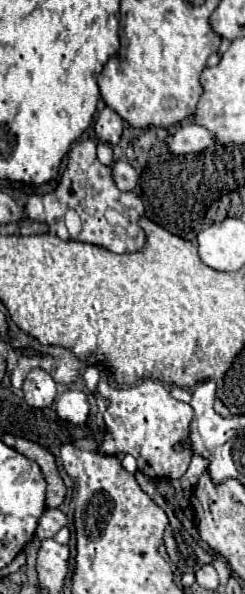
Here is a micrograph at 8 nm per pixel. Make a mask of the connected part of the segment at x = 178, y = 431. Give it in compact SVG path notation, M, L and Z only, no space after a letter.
M105 362L95 364L99 368L99 390L100 394L109 399L109 408L105 410L105 438L99 446L99 452L115 456L115 454L131 454L137 460L137 472L145 474L147 478L179 478L185 474L191 454L189 450L175 452L173 442L183 442L185 434L189 434L189 422L193 418L191 404L175 400L169 390L159 380L143 380L139 386L121 390L111 388L109 378L109 366Z

